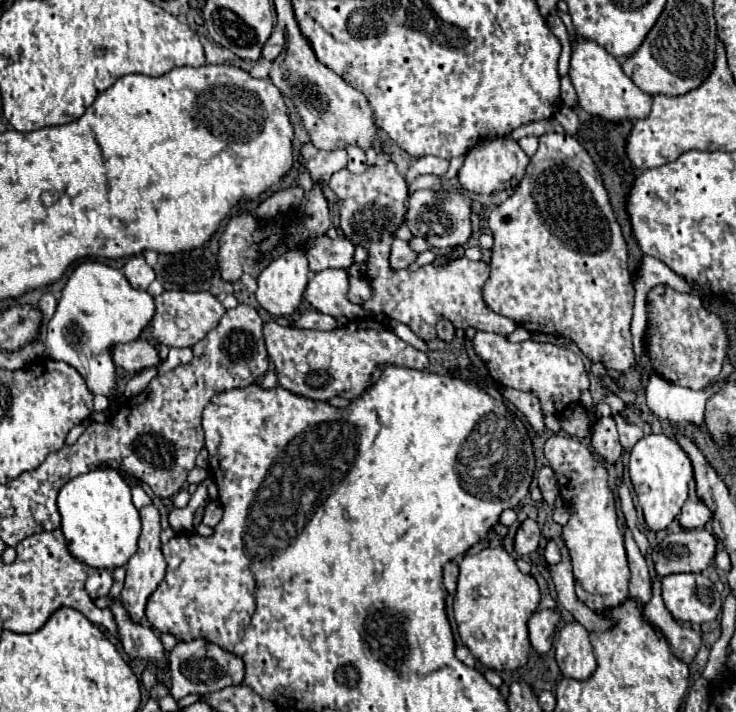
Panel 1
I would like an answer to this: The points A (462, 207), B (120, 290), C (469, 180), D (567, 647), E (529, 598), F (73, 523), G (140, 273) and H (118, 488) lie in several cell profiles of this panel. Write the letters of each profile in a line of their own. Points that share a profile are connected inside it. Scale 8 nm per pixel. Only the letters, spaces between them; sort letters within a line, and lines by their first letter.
A
B
C
D
E
F H
G

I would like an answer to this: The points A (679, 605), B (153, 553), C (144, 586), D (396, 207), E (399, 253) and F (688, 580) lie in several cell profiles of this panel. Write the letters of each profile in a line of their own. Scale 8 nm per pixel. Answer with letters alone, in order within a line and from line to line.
A F
B C
D
E

